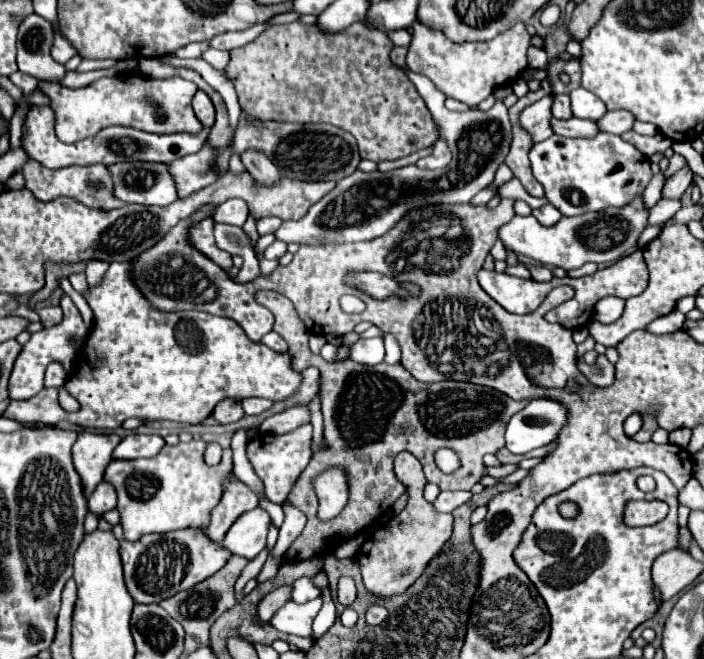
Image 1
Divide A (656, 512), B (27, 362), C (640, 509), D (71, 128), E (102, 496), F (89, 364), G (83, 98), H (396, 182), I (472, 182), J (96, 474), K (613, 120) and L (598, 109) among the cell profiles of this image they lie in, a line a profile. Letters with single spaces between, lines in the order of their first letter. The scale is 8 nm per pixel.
A C
B
D G
E
F
H I
J
K
L

